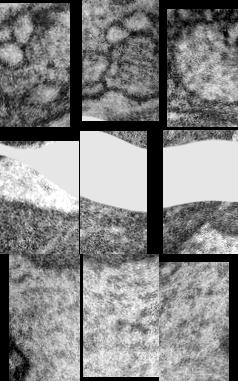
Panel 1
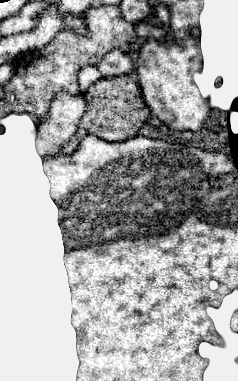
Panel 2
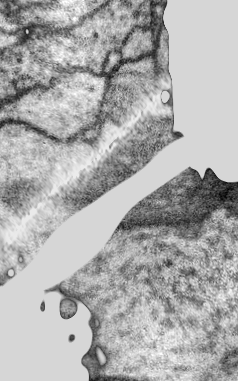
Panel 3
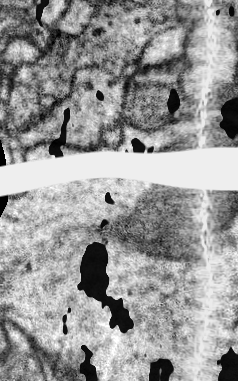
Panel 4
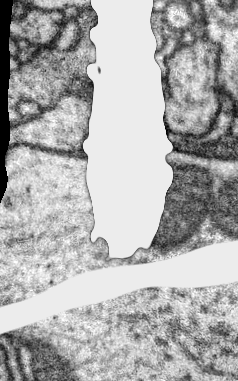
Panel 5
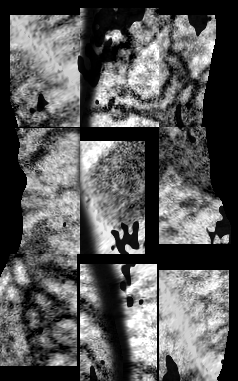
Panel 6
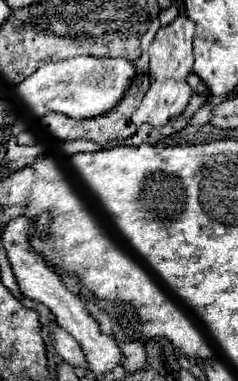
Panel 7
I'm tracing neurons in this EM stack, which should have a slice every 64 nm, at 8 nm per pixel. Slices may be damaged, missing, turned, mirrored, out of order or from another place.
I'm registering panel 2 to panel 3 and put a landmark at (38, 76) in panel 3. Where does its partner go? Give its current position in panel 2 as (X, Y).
(24, 106)

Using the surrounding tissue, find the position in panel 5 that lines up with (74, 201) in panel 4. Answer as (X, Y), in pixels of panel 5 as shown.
(51, 187)

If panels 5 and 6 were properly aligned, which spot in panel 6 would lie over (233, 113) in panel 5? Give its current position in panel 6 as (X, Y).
(187, 78)

